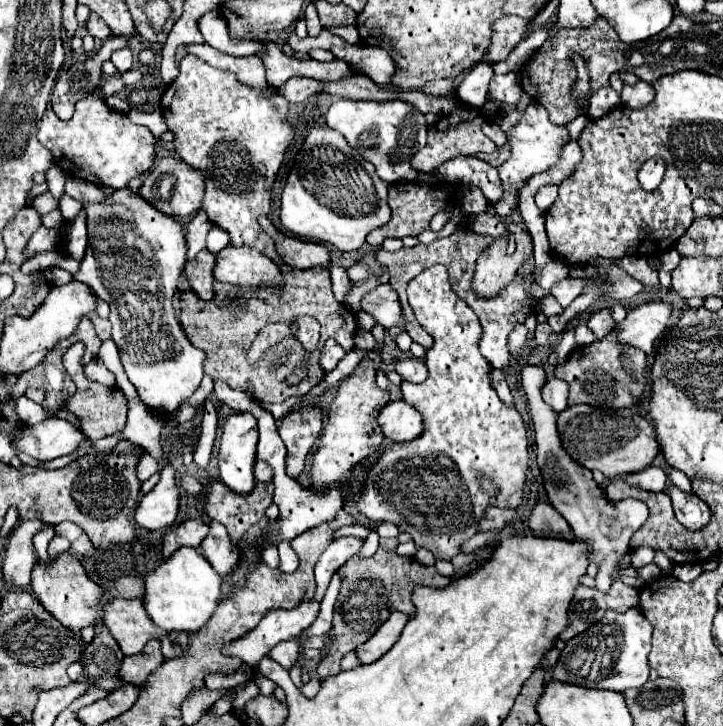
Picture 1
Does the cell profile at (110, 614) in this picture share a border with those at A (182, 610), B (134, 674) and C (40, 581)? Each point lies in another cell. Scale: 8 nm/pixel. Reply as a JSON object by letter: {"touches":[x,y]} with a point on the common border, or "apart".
{"A":{"touches":[150,617]},"B":{"touches":[143,647]},"C":{"touches":[101,614]}}

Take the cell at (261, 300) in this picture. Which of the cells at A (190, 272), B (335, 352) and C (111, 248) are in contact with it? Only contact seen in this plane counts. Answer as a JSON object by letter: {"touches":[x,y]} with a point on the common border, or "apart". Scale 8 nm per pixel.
{"A":{"touches":[204,299]},"B":{"touches":[323,347]},"C":{"touches":[189,341]}}

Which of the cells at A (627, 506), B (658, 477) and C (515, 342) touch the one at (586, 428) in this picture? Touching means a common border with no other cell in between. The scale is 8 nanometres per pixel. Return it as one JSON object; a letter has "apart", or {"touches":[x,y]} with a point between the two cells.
{"A":{"touches":[565,449]},"B":{"touches":[638,471]},"C":"apart"}

